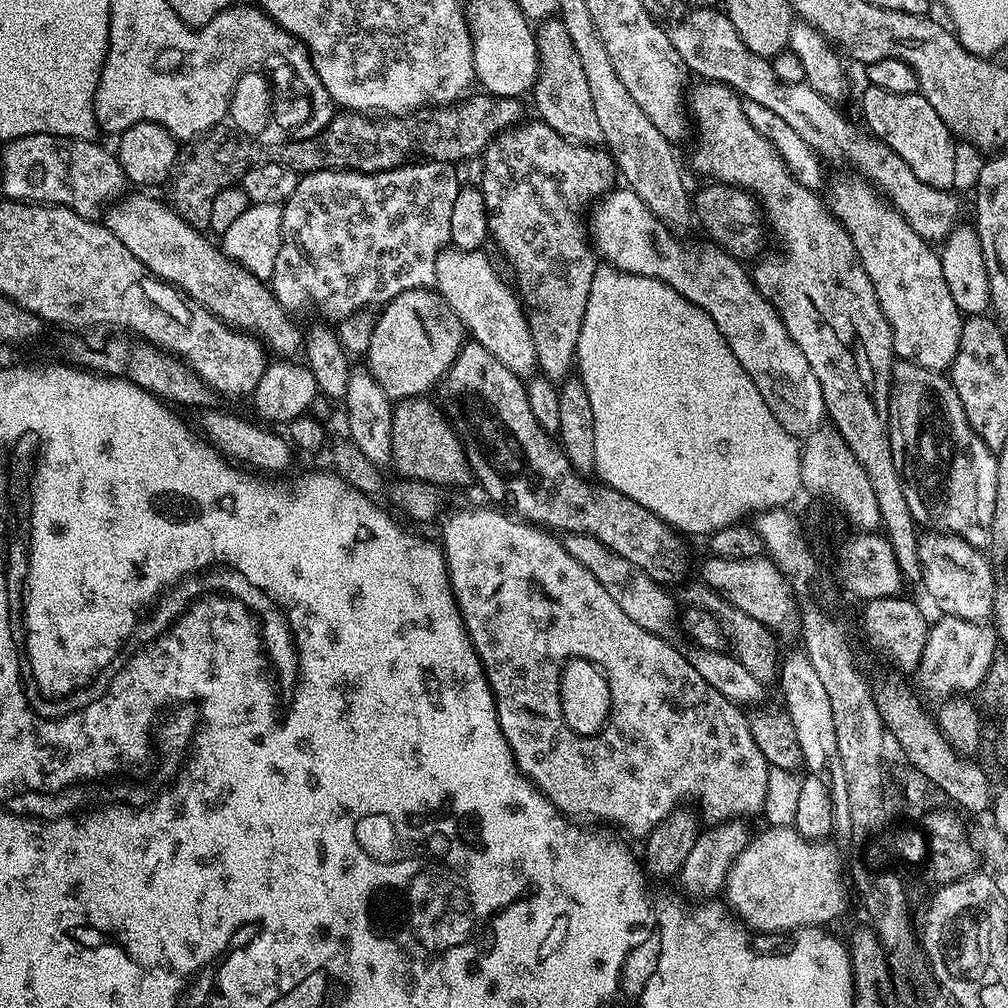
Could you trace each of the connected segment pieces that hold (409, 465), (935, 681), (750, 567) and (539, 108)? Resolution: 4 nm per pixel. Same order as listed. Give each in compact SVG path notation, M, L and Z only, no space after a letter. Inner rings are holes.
M409 396L397 403L392 409L392 458L391 467L396 467L401 477L407 478L409 480L421 480L424 483L445 486L444 484L472 484L474 477L472 475L472 467L468 465L468 459L464 453L464 446L459 436L456 434L456 429L452 427L447 416L444 415L443 411L439 407L436 408L434 405L428 401L428 398L424 396Z
M941 615L939 619L928 629L926 650L922 650L922 662L918 669L920 684L939 698L975 693L983 685L993 660L998 656L996 629L991 623L957 616Z
M713 555L708 558L702 566L700 578L703 583L773 631L793 631L797 627L798 602L792 585L773 560L763 555L750 558L723 558Z
M559 18L542 19L535 25L536 33L536 112L535 115L555 132L568 140L599 145L603 141L602 129L598 126L589 83L582 68L582 61L567 34L566 26Z

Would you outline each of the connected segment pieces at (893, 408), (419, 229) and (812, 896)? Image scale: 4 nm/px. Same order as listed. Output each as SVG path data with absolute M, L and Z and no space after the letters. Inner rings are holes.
M897 359L892 366L892 391L888 398L888 410L890 413L890 428L897 437L904 439L904 460L899 465L900 470L900 486L906 494L906 502L910 506L910 514L917 525L927 527L932 530L939 530L949 534L961 536L968 544L972 544L975 548L983 549L986 544L986 534L992 531L992 519L994 518L994 502L996 501L996 491L998 490L998 466L996 465L996 453L982 442L982 438L978 438L978 434L970 426L970 422L966 418L966 410L962 410L962 402L958 398L958 394L954 390L951 379L944 372L932 372L928 368L923 368L917 364L913 364L911 360Z
M428 158L385 172L334 168L301 175L282 204L281 249L270 279L276 301L292 314L307 304L317 304L326 315L343 318L372 304L383 306L406 290L432 288L436 259L452 238L450 213L462 187L452 168L451 163Z
M768 826L765 827L765 832L760 832L749 839L748 845L742 850L742 854L738 854L738 858L732 864L732 869L728 871L728 879L726 883L726 890L728 890L727 903L734 909L735 915L740 916L745 925L749 929L755 930L757 928L760 932L780 932L783 928L795 930L798 928L808 928L811 926L828 926L831 920L836 920L848 908L848 892L844 889L844 880L846 884L846 872L840 869L840 860L836 857L834 849L828 845L828 842L821 842L819 839L808 839L800 832L796 831L792 826Z

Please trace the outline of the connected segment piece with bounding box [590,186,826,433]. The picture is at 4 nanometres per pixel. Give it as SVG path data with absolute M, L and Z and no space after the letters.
M624 186L613 189L593 211L594 218L590 220L590 232L595 249L604 257L613 267L619 268L623 272L636 273L639 276L654 277L655 280L660 280L666 285L670 285L678 294L682 294L682 298L686 298L694 306L698 306L707 314L714 322L714 326L718 326L718 330L726 338L726 342L730 346L730 350L734 354L734 358L738 358L738 362L742 366L742 370L746 370L746 374L750 374L750 378L754 382L754 386L758 386L758 390L762 394L762 398L766 402L766 406L770 406L770 410L777 418L778 422L784 424L785 430L790 433L797 431L796 424L816 424L821 419L825 419L824 399L822 398L822 386L818 386L818 378L814 378L814 370L810 370L810 362L806 362L806 354L802 354L802 350L798 350L798 342L794 342L794 338L790 338L790 334L786 330L786 326L782 322L782 318L776 312L776 307L769 302L759 290L756 289L756 284L752 281L749 269L744 269L745 265L732 256L725 248L719 244L706 240L704 244L696 244L694 242L684 242L680 240L676 233L666 222L654 215L646 202L636 194L631 188Z

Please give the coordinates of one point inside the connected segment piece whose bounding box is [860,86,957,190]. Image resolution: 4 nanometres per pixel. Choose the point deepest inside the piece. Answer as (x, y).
(907, 124)

